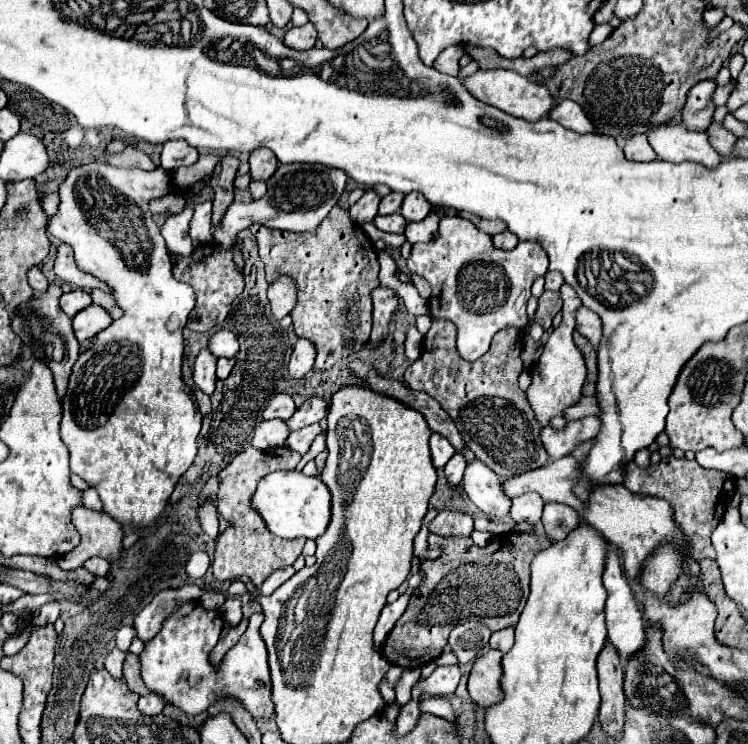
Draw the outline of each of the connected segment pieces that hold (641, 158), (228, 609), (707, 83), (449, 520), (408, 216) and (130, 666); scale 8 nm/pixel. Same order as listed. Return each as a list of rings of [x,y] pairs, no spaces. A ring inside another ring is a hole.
[[[637,134],[637,136],[629,138],[623,146],[623,152],[625,152],[627,160],[637,160],[637,162],[647,162],[647,160],[657,158],[657,154],[651,150],[645,134]]]
[[[227,600],[223,604],[223,608],[221,608],[221,616],[229,626],[237,626],[241,622],[241,618],[243,618],[241,600]]]
[[[707,78],[699,84],[695,84],[689,94],[687,94],[687,102],[683,108],[683,124],[689,130],[707,130],[707,126],[713,122],[713,112],[715,112],[715,104],[713,104],[713,92],[715,92],[715,80]]]
[[[439,510],[437,516],[439,518],[435,518],[429,524],[431,534],[440,536],[463,534],[463,536],[469,536],[473,532],[473,518],[469,514],[455,510]]]
[[[411,192],[405,196],[403,206],[401,206],[401,214],[407,222],[419,222],[423,220],[427,214],[431,212],[431,204],[423,198],[423,194],[419,192]]]
[[[127,654],[125,664],[123,664],[123,678],[127,680],[129,688],[131,688],[135,694],[139,694],[139,696],[151,694],[151,692],[145,688],[143,680],[141,680],[141,666],[139,666],[139,658],[137,658],[137,656]]]

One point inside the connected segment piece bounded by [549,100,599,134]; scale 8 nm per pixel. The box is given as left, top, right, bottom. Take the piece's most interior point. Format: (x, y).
(569, 114)

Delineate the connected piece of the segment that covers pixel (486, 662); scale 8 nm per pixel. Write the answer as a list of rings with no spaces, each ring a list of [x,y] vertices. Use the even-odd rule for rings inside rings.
[[[489,650],[473,662],[473,670],[469,674],[469,694],[477,706],[487,708],[501,702],[501,658],[503,654],[499,650]]]

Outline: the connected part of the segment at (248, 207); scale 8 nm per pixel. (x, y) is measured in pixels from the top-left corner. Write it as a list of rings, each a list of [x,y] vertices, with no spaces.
[[[283,164],[275,170],[275,174],[267,180],[267,194],[259,200],[251,200],[247,204],[233,202],[223,216],[221,226],[213,228],[215,242],[221,246],[231,248],[237,240],[239,230],[249,228],[251,224],[265,224],[273,230],[287,230],[287,232],[311,232],[315,230],[329,210],[337,204],[343,188],[345,188],[347,174],[339,168],[329,168],[323,164]]]

